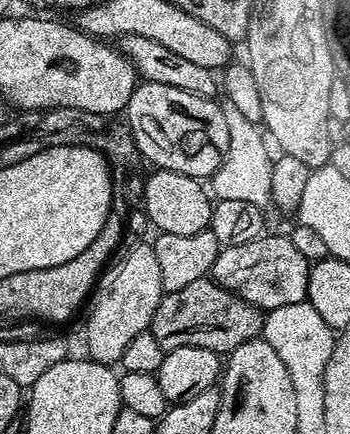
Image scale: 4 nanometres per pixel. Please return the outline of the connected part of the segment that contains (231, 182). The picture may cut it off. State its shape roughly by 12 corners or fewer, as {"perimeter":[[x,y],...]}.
{"perimeter":[[226,105],[230,149],[213,194],[265,208],[274,169],[267,136]]}

